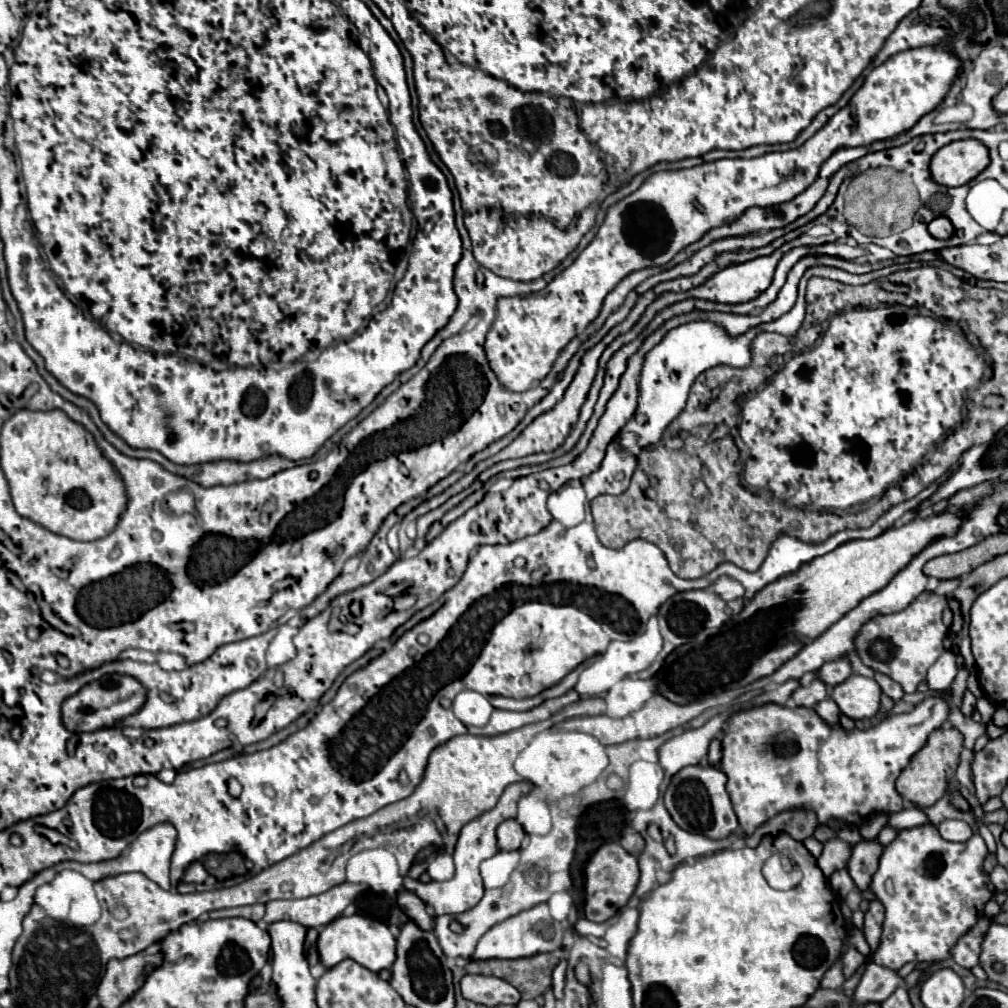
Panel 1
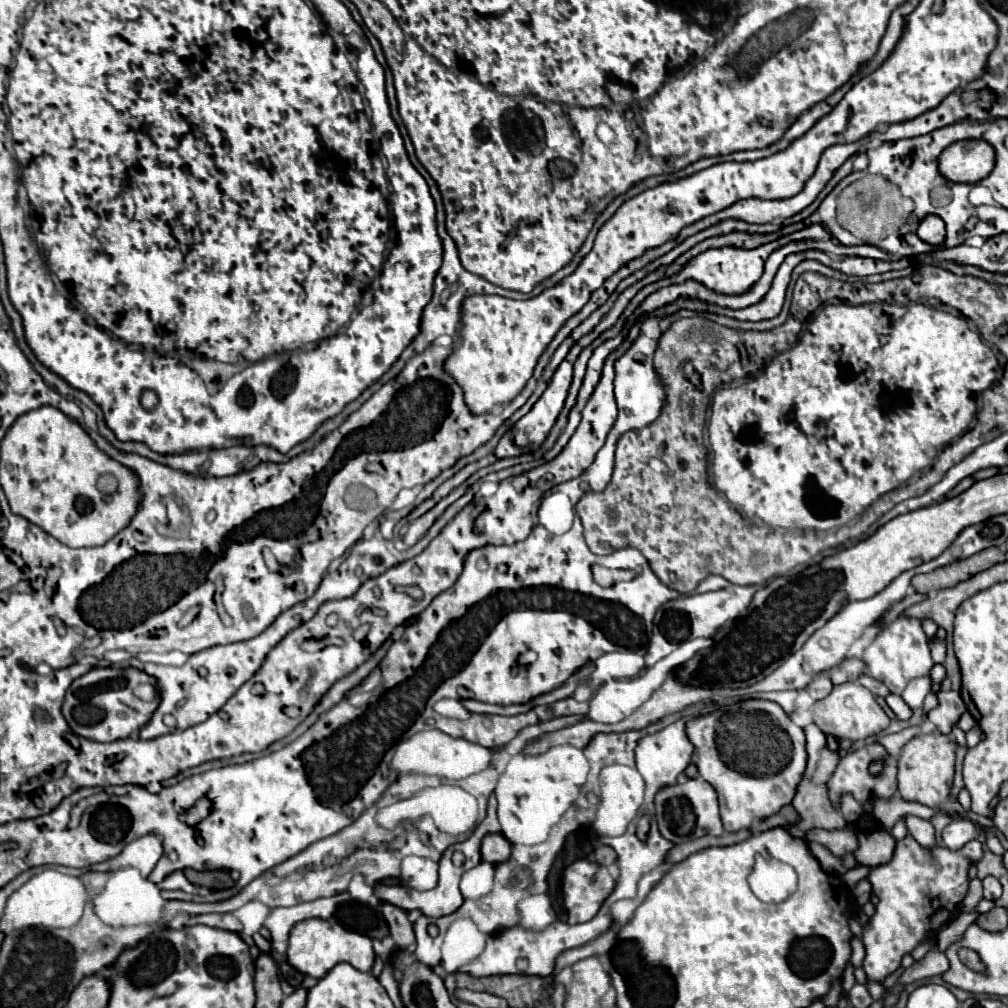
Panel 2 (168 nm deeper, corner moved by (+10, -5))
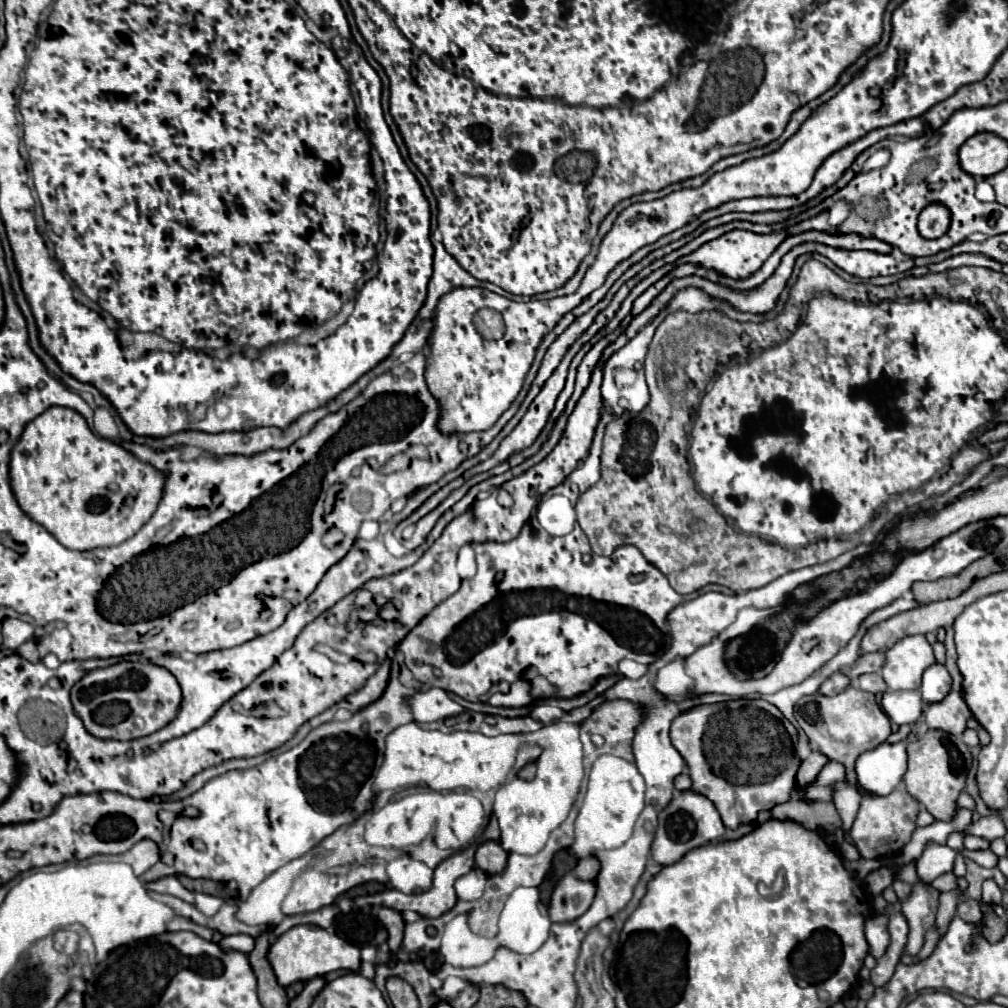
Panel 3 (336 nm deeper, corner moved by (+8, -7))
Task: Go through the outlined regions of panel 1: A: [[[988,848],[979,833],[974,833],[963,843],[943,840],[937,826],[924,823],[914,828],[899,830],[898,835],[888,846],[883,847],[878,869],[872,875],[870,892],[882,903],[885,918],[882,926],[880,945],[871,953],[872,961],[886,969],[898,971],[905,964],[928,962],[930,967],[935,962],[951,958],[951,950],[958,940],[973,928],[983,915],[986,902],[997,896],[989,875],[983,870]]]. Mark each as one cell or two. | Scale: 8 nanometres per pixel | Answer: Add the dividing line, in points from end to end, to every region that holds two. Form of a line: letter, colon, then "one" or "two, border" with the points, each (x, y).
A: one

